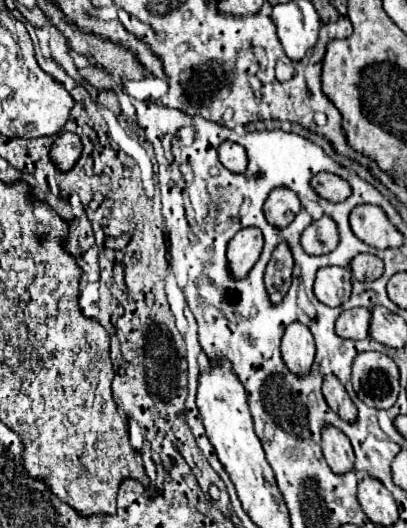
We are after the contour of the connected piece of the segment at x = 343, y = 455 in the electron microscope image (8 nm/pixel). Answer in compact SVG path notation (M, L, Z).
M326 427L322 431L322 453L334 473L348 473L354 465L354 451L348 437L336 429Z

